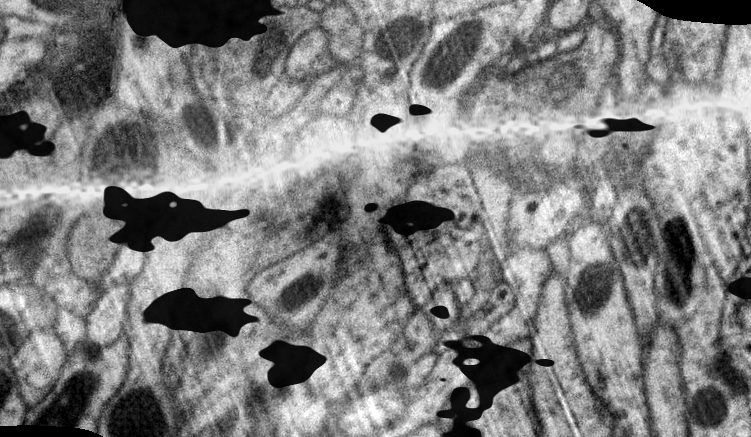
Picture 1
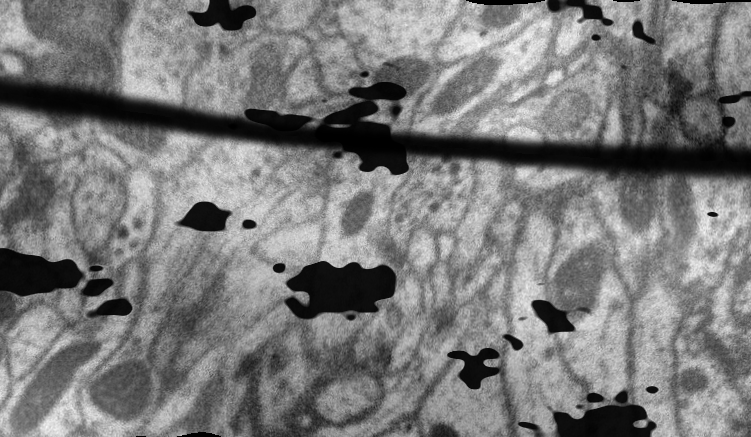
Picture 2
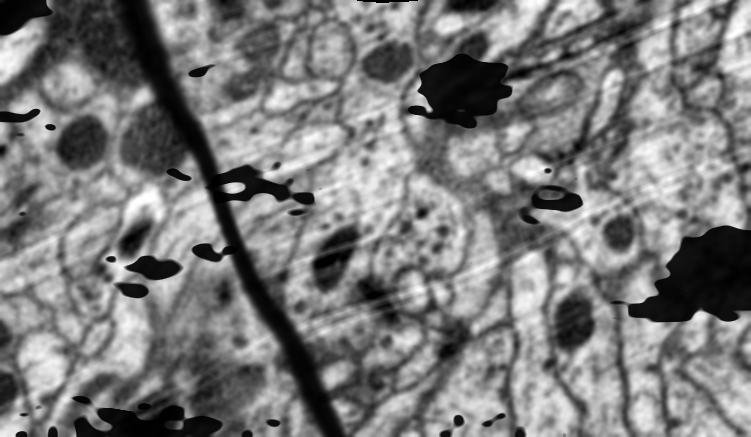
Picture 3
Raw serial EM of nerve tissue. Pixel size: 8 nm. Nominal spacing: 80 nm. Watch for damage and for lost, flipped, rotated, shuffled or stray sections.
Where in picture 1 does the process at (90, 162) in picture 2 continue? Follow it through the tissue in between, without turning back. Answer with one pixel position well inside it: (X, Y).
(44, 242)

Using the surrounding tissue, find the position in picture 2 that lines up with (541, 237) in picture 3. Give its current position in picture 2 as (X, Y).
(555, 186)

